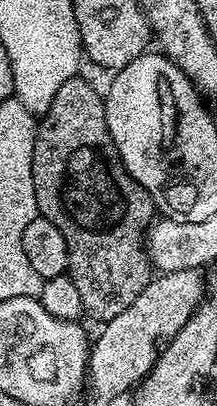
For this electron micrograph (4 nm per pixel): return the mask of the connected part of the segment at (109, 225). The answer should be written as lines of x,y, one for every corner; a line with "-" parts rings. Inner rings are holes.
81,77
68,79
63,84
48,115
40,120
33,171
37,210
63,233
69,254
67,274
75,281
75,289
79,289
84,314
100,321
114,319
134,303
151,280
151,260
143,250
143,236
154,222
155,200
121,166
107,129
102,92
84,83

